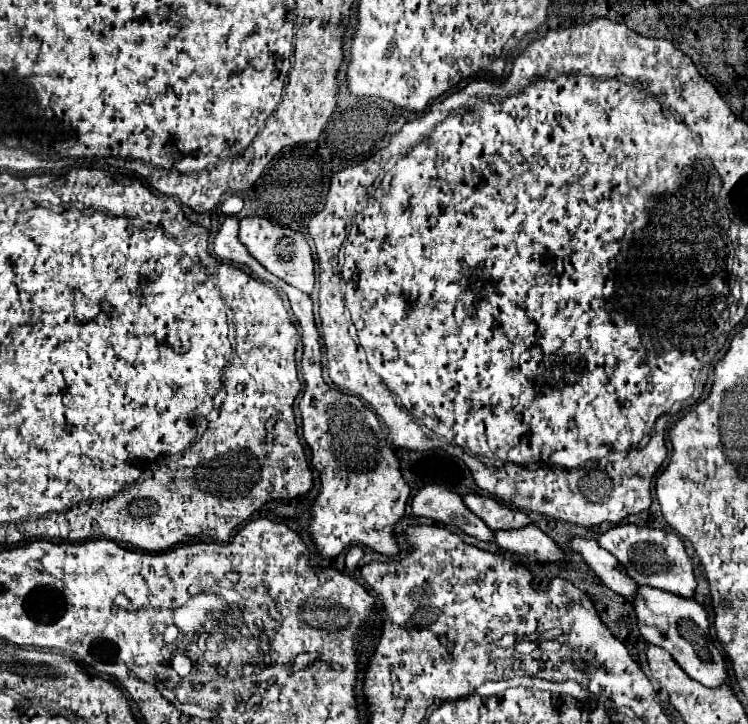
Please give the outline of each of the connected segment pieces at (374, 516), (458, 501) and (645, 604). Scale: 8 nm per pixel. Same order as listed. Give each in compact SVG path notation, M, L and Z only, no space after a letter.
M228 216L220 226L214 240L214 252L222 260L250 266L252 274L258 280L284 290L290 300L290 308L300 322L304 342L302 376L306 380L306 388L298 408L302 416L302 436L312 450L312 462L314 468L320 472L322 482L322 488L310 506L308 524L308 534L314 540L316 550L322 558L336 558L350 546L370 548L386 556L398 554L400 548L394 538L394 526L404 518L410 486L402 478L398 456L394 454L392 446L386 446L386 434L380 428L376 414L366 410L358 396L346 394L324 382L320 342L318 330L314 326L310 296L270 274L260 262L256 262L256 258L248 254L248 250L244 250L244 244L238 242L236 216Z
M428 484L426 488L422 488L412 500L412 510L416 516L426 516L444 524L452 524L464 530L468 536L484 542L494 542L494 532L486 526L486 522L464 506L462 496L446 490L444 486Z
M640 586L638 596L634 600L634 608L636 608L638 628L642 636L650 644L666 648L692 680L704 686L712 686L712 688L714 686L732 688L724 656L718 650L718 646L714 646L714 640L710 638L710 622L708 622L708 612L704 610L704 606L700 606L696 600L690 600L690 598L680 598L664 590Z

